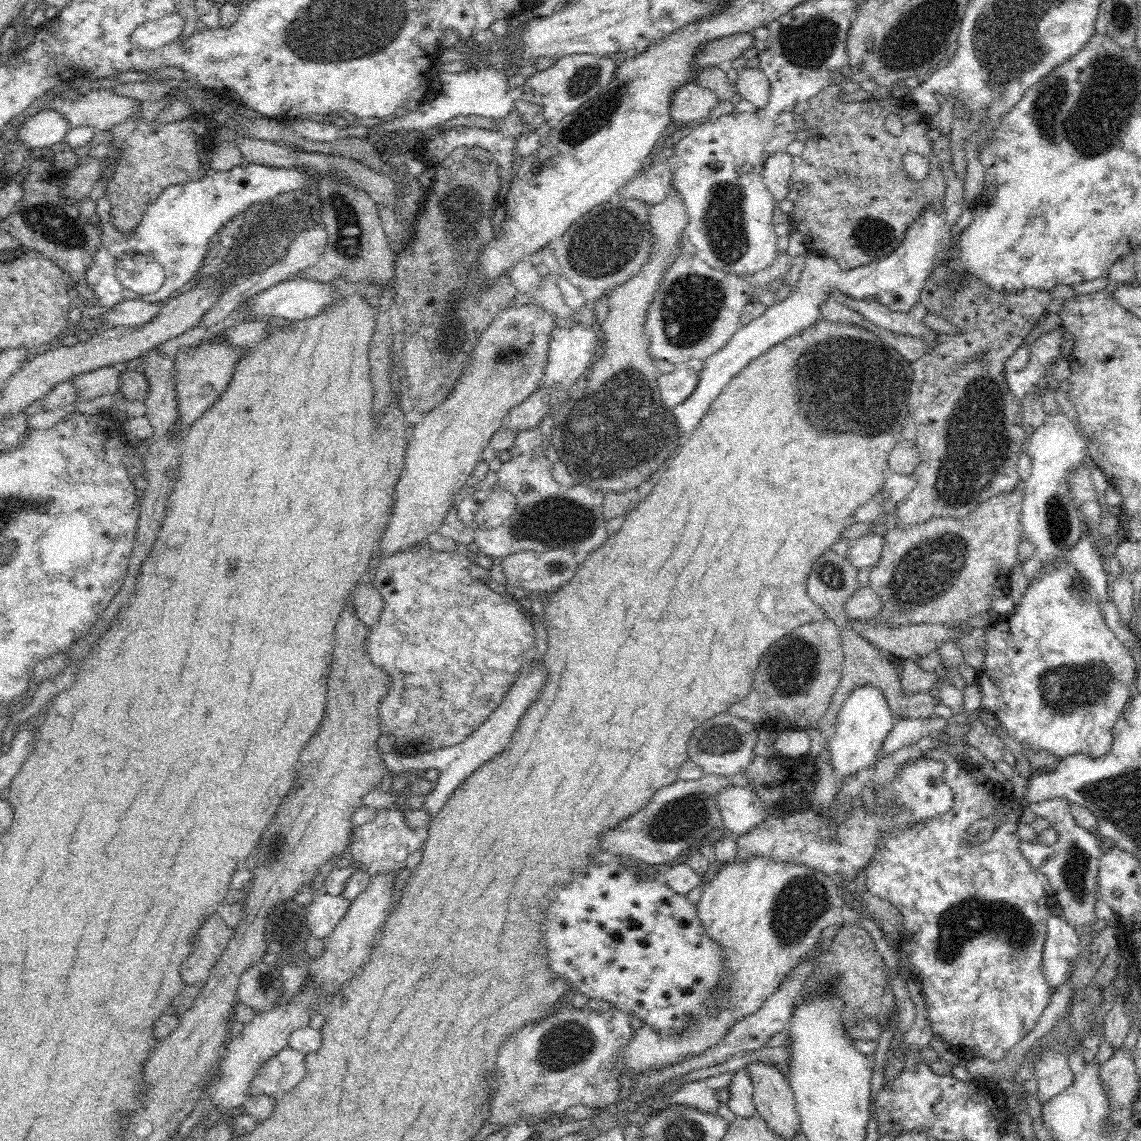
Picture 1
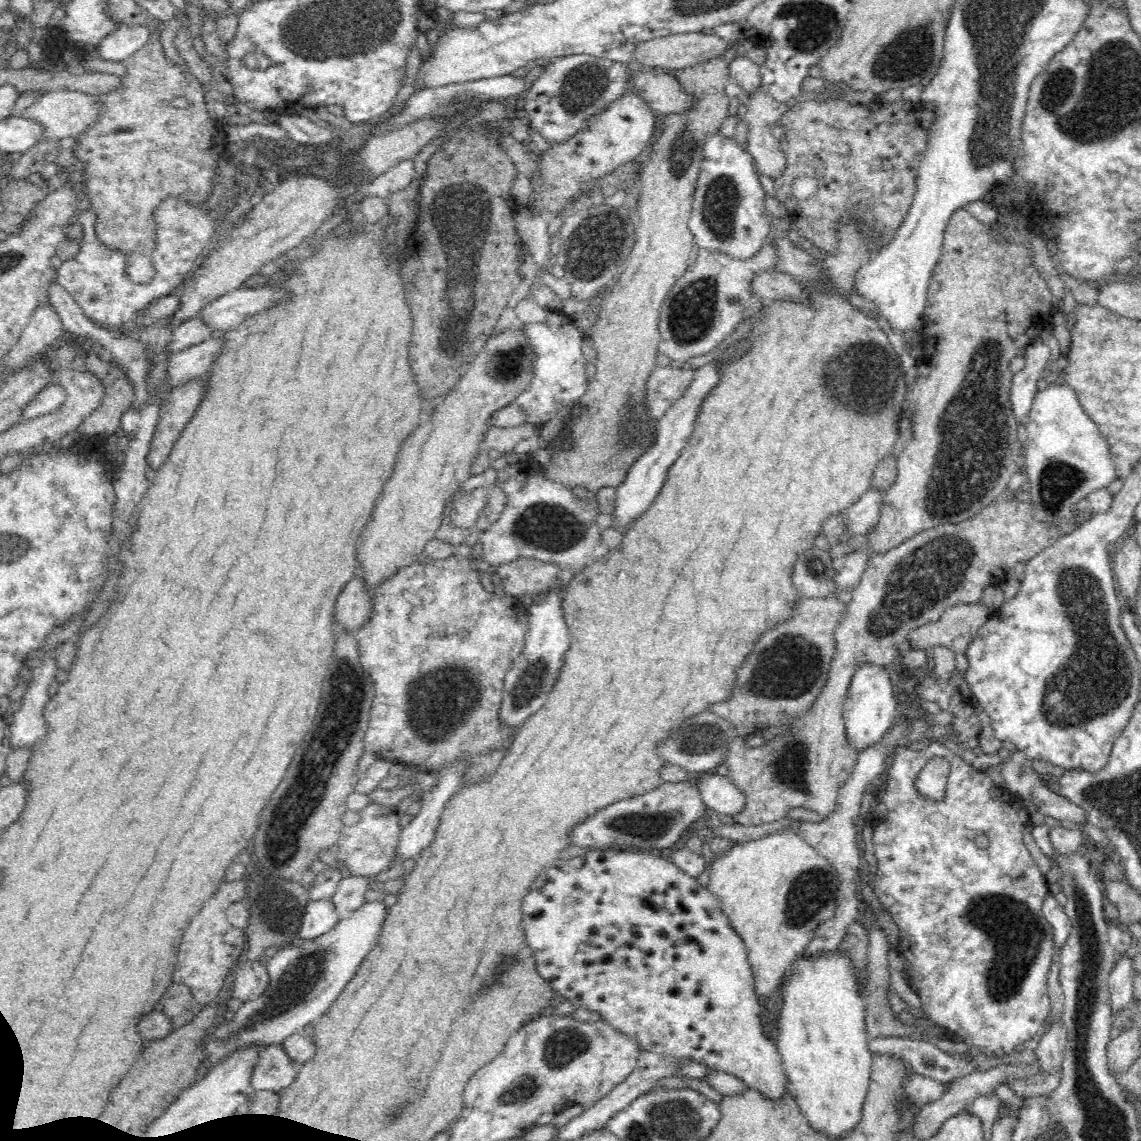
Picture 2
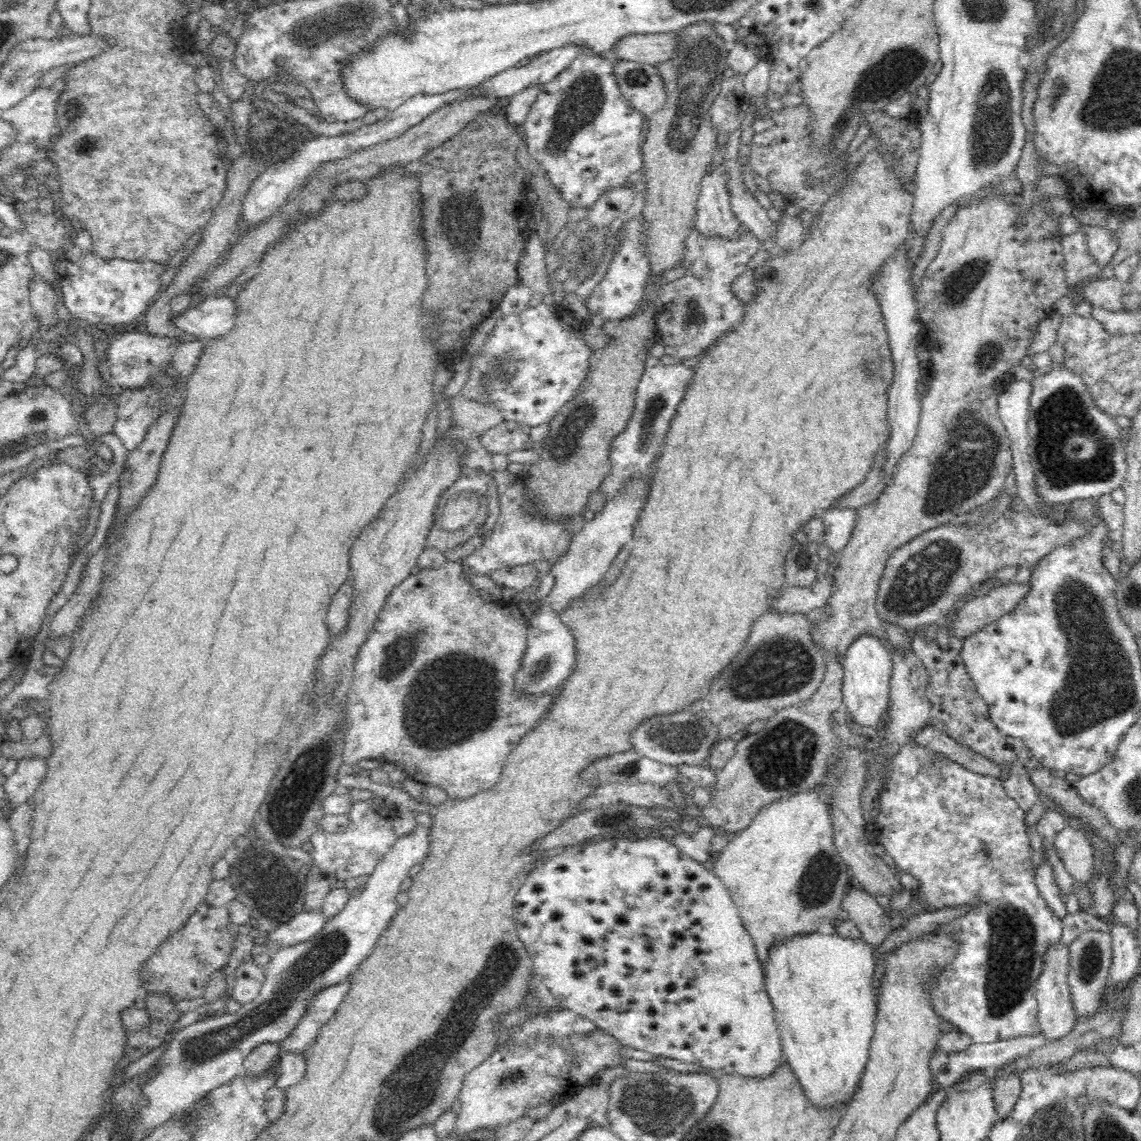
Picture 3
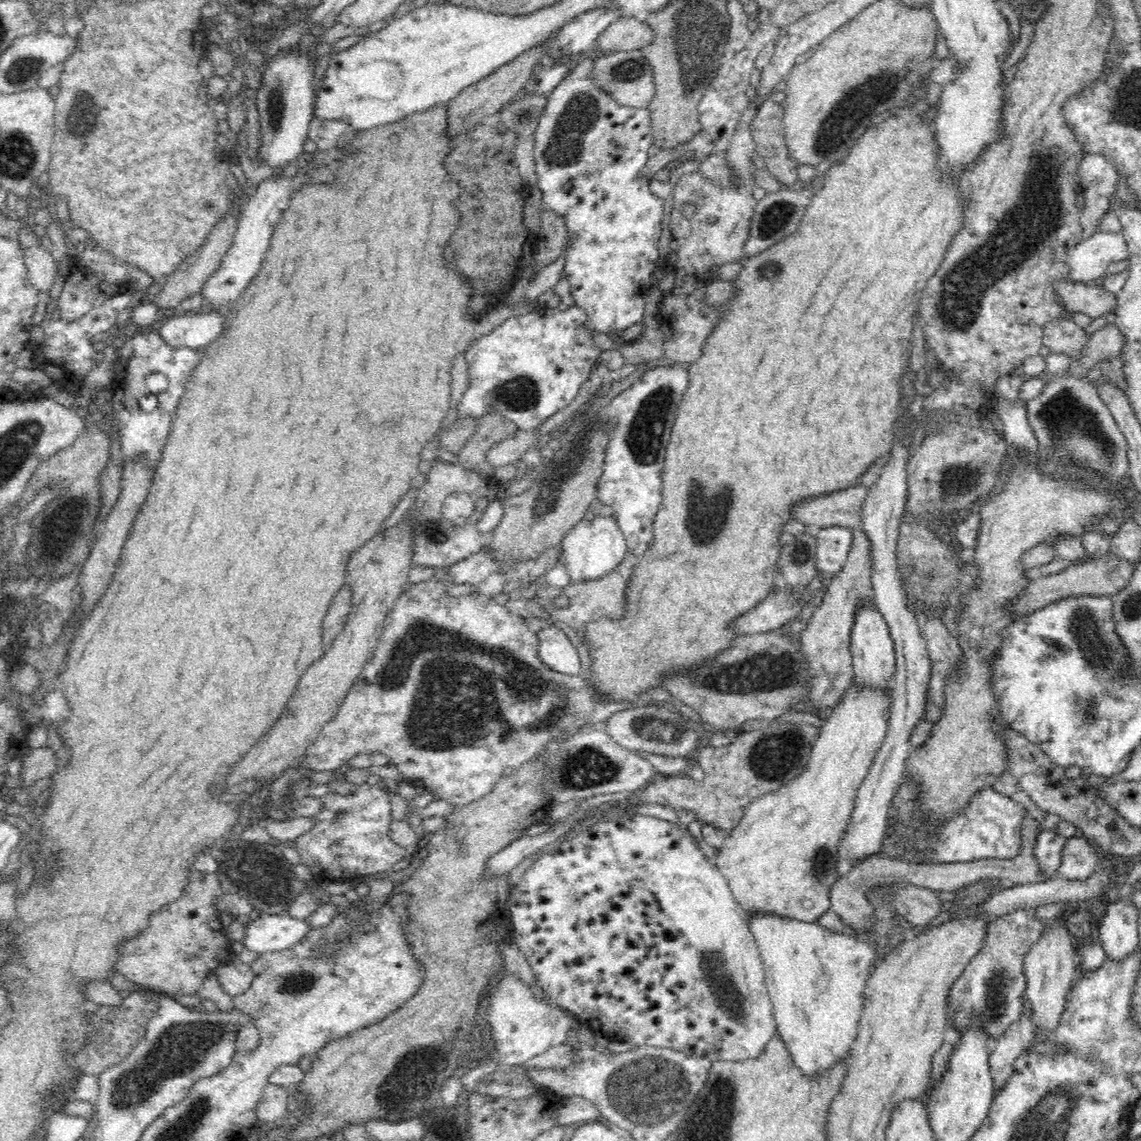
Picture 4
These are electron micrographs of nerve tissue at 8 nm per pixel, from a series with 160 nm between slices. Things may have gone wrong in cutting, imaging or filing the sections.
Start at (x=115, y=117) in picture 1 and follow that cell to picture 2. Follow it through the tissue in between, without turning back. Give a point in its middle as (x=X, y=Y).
(x=64, y=114)

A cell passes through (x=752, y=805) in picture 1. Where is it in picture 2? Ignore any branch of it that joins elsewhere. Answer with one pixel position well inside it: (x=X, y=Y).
(x=718, y=793)

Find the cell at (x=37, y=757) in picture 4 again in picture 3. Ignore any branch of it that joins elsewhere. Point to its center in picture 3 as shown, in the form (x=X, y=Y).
(x=20, y=786)

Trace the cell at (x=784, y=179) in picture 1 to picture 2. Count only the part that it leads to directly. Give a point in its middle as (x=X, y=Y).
(x=763, y=111)

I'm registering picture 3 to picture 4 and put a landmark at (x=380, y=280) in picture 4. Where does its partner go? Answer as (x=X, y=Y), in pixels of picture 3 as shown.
(x=374, y=271)

